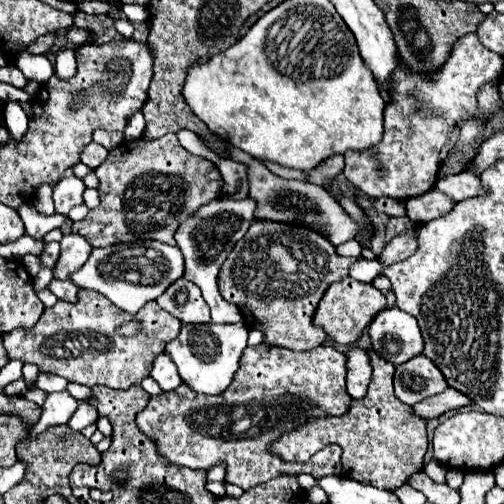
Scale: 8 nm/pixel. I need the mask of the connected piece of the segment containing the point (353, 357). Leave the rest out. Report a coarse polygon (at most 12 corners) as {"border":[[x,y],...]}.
{"border":[[360,347],[346,353],[346,391],[360,399],[368,391],[372,367]]}

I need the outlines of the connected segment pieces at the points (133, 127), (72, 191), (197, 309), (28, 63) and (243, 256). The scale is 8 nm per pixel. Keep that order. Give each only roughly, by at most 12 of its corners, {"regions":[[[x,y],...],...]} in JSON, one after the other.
{"regions":[[[138,111],[124,129],[124,141],[140,139],[144,115]],[[62,177],[52,193],[56,213],[66,215],[82,199],[86,185]],[[184,277],[156,303],[184,325],[212,321],[200,289]],[[26,51],[12,61],[30,81],[46,83],[54,67]],[[254,221],[222,297],[268,345],[326,339],[318,301],[354,257],[316,231]]]}

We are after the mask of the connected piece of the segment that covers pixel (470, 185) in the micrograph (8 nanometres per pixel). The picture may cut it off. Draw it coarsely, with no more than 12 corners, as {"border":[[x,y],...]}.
{"border":[[468,171],[440,179],[436,187],[454,201],[484,193],[480,177]]}

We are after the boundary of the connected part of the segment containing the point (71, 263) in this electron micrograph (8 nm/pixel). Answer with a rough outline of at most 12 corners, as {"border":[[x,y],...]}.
{"border":[[64,235],[54,279],[68,281],[90,257],[80,235]]}

